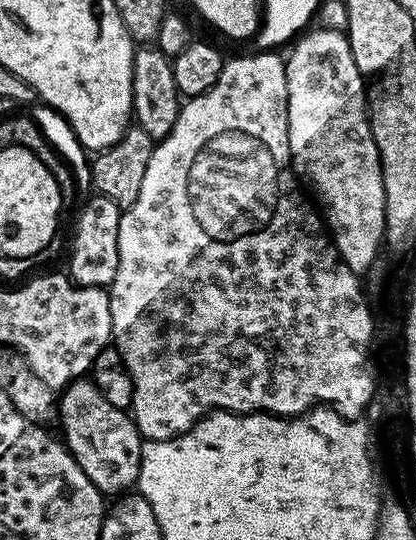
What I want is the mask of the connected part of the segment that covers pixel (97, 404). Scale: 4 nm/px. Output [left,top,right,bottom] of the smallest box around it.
[60,377,141,496]

